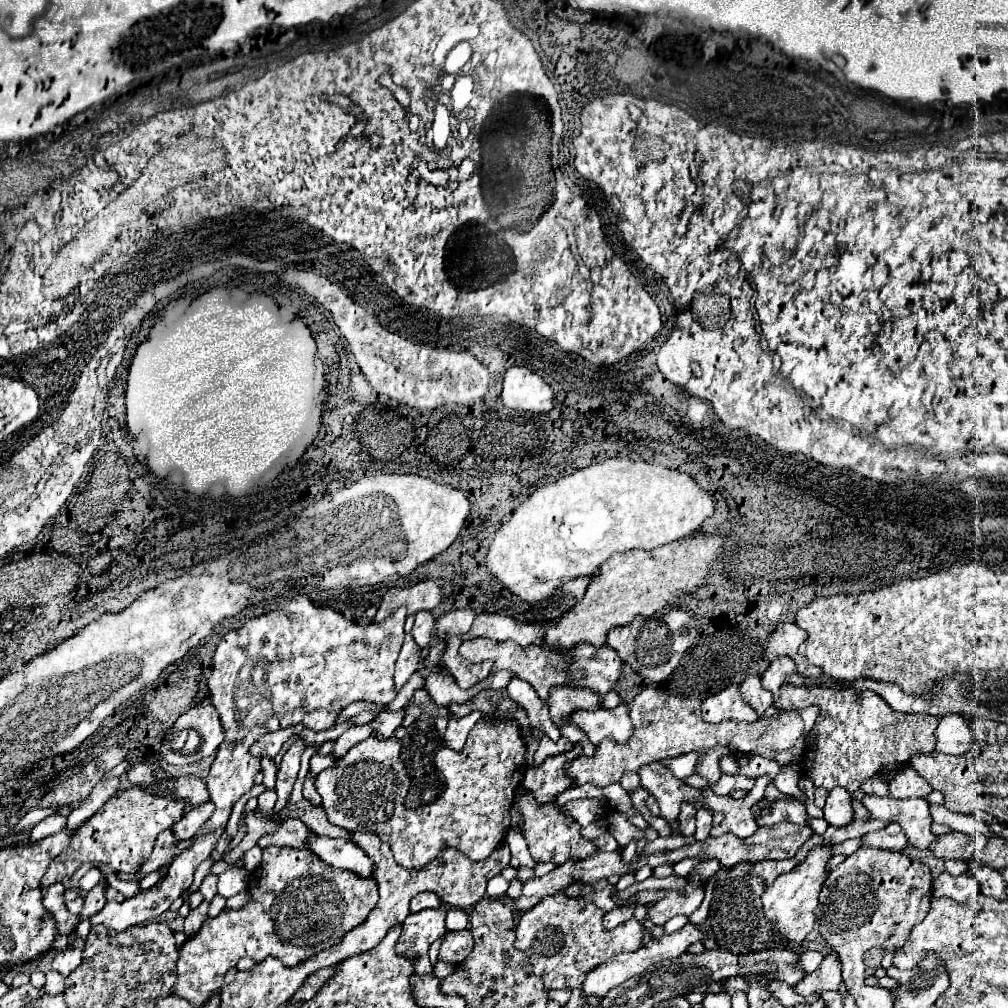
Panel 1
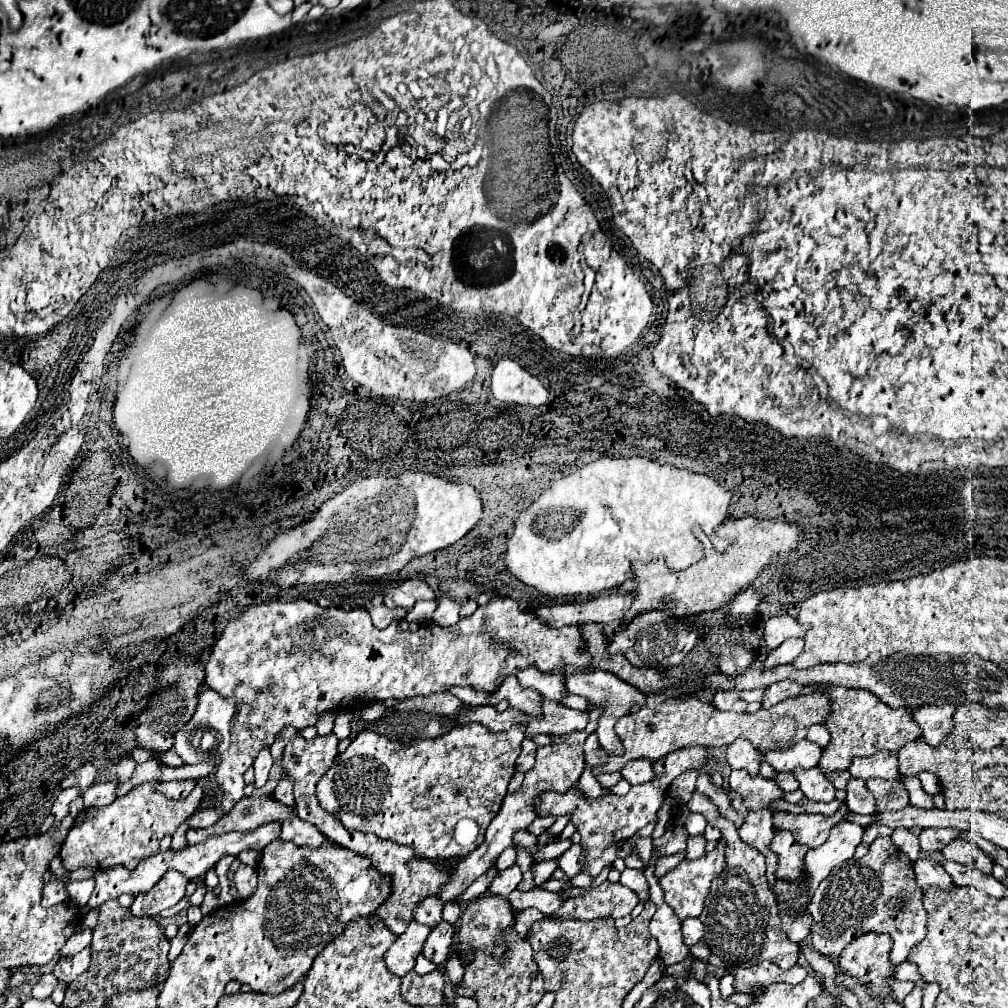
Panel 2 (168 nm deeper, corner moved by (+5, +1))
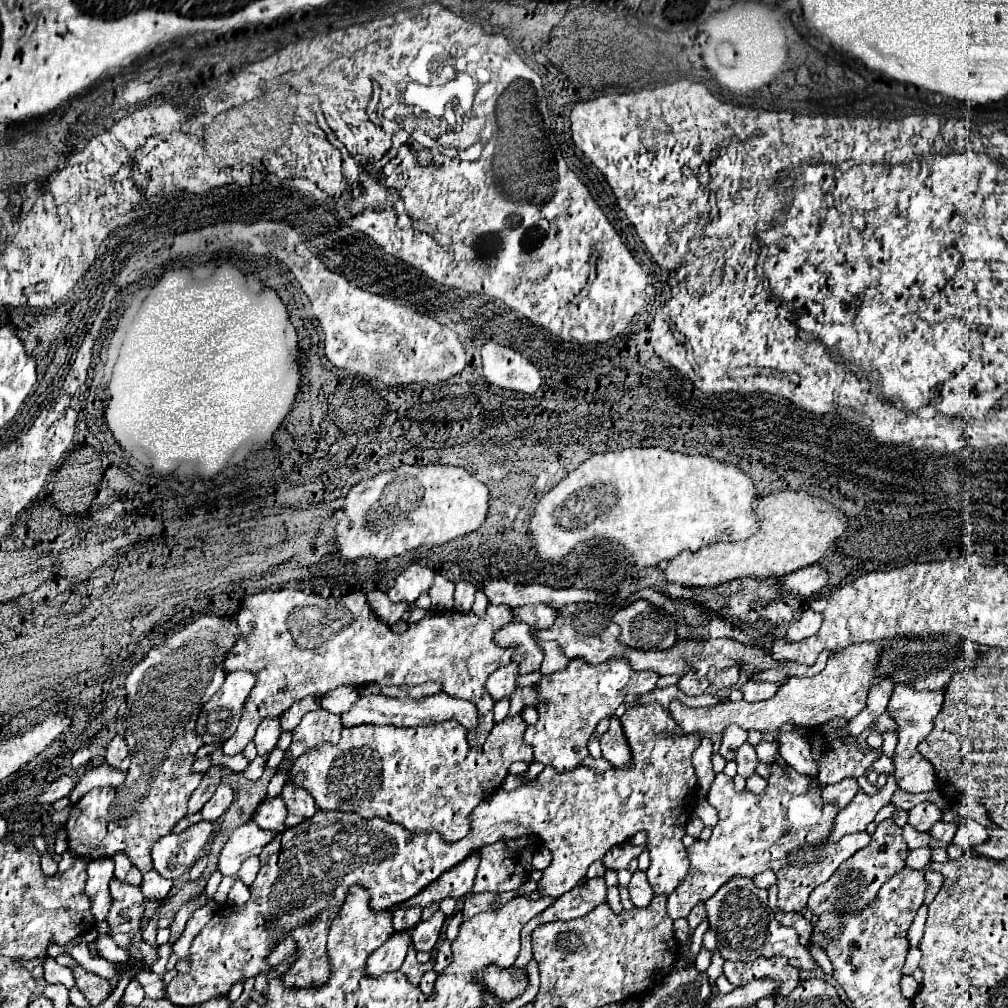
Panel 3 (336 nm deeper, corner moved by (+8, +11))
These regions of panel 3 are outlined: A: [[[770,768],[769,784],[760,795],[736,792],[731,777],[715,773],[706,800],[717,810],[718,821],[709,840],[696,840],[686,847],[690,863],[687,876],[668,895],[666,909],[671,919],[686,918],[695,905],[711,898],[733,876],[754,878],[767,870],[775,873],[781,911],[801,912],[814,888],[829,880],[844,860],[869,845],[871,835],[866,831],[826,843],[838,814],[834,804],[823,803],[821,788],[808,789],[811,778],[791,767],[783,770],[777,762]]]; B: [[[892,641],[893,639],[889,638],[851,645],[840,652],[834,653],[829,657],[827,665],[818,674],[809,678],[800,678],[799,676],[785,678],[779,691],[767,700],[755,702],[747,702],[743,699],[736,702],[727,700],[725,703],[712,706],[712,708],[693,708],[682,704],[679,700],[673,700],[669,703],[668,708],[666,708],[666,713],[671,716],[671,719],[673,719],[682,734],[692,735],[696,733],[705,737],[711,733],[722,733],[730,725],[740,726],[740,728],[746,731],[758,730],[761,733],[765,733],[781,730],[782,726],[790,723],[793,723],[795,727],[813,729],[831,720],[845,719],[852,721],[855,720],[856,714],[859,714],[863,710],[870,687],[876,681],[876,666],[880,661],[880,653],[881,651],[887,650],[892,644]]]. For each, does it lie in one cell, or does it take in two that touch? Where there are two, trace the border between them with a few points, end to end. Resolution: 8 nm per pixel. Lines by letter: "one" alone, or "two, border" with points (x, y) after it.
A: one
B: one

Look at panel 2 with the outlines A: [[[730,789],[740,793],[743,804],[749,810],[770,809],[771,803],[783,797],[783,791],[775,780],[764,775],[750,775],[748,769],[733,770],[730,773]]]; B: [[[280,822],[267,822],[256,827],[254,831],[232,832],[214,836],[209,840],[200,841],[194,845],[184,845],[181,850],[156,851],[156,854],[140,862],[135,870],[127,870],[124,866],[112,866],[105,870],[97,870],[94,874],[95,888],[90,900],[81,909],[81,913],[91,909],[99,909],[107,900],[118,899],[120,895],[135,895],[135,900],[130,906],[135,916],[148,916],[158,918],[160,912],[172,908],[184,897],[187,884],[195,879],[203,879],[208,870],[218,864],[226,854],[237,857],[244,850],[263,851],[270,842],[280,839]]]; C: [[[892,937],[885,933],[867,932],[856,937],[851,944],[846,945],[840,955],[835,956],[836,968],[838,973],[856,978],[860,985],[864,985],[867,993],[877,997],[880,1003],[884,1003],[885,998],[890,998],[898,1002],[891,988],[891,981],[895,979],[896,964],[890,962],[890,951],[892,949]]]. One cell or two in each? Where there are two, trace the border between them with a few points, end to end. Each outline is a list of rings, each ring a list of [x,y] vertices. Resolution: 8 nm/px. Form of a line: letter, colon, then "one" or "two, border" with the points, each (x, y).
A: one
B: two, border (189, 881), (175, 869), (170, 869), (151, 888), (140, 891), (135, 895)
C: one

